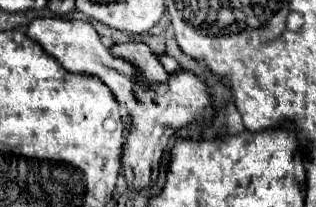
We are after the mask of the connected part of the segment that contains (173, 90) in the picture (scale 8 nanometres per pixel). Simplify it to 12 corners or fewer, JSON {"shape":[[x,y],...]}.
{"shape":[[34,19],[26,35],[128,109],[126,185],[156,183],[172,135],[212,123],[210,89],[178,69],[140,87],[86,21]]}

